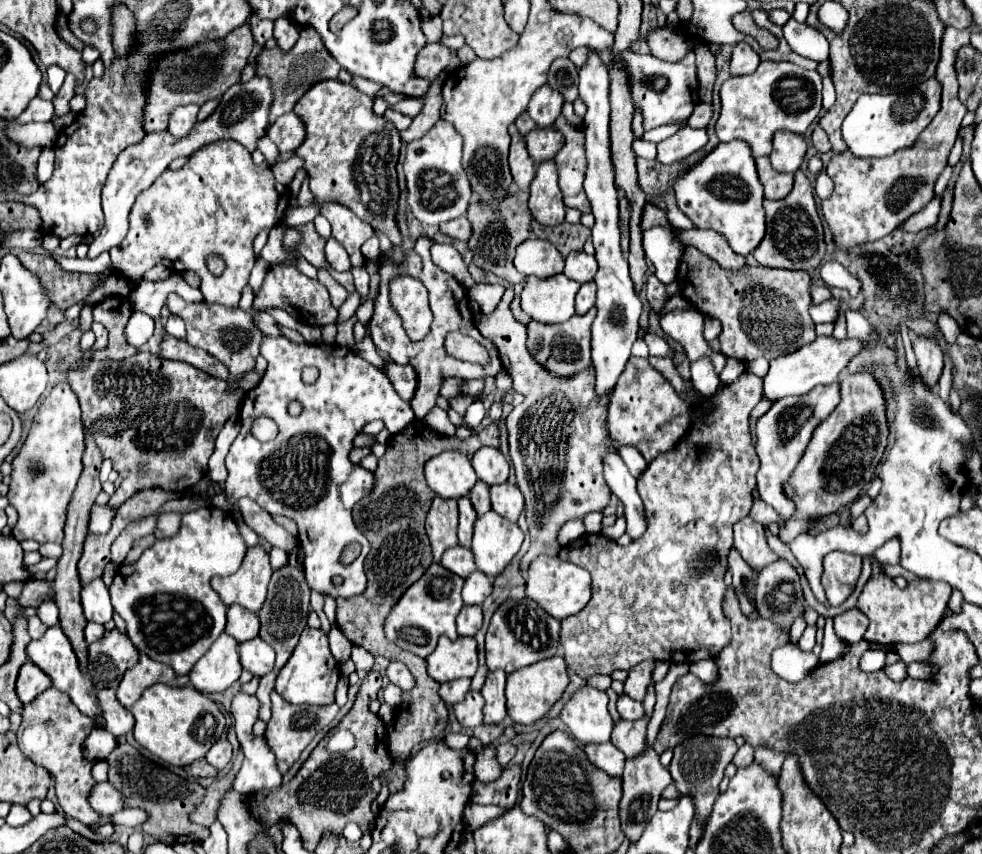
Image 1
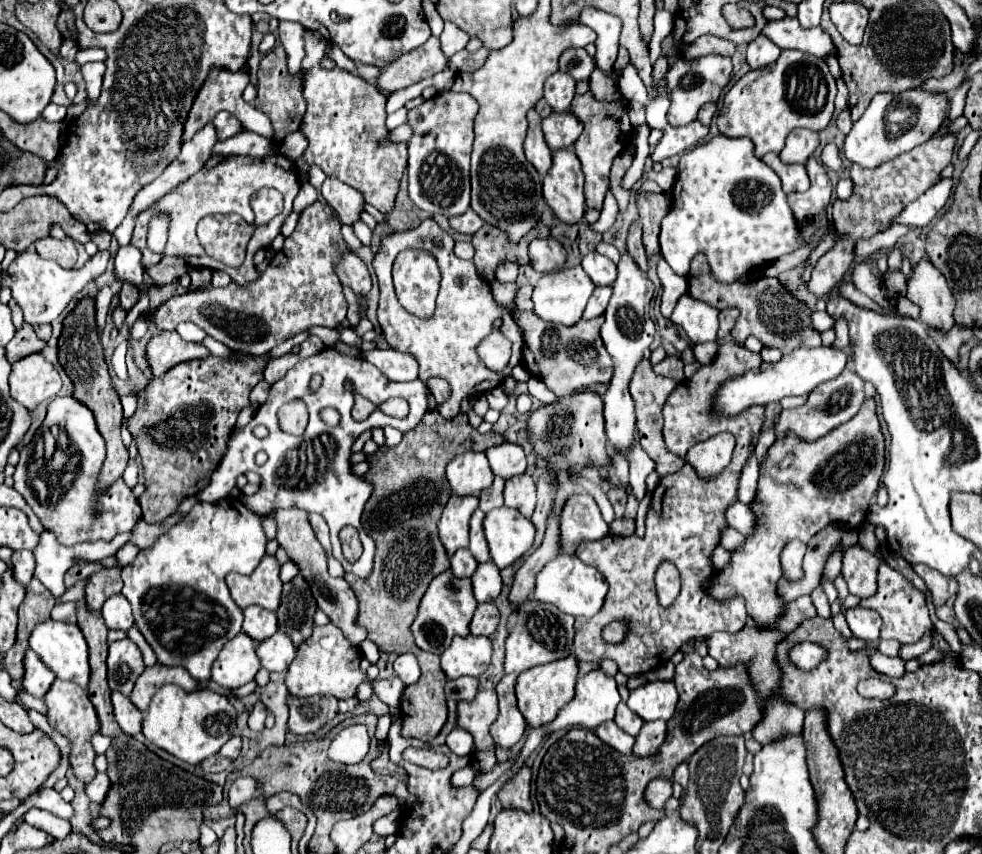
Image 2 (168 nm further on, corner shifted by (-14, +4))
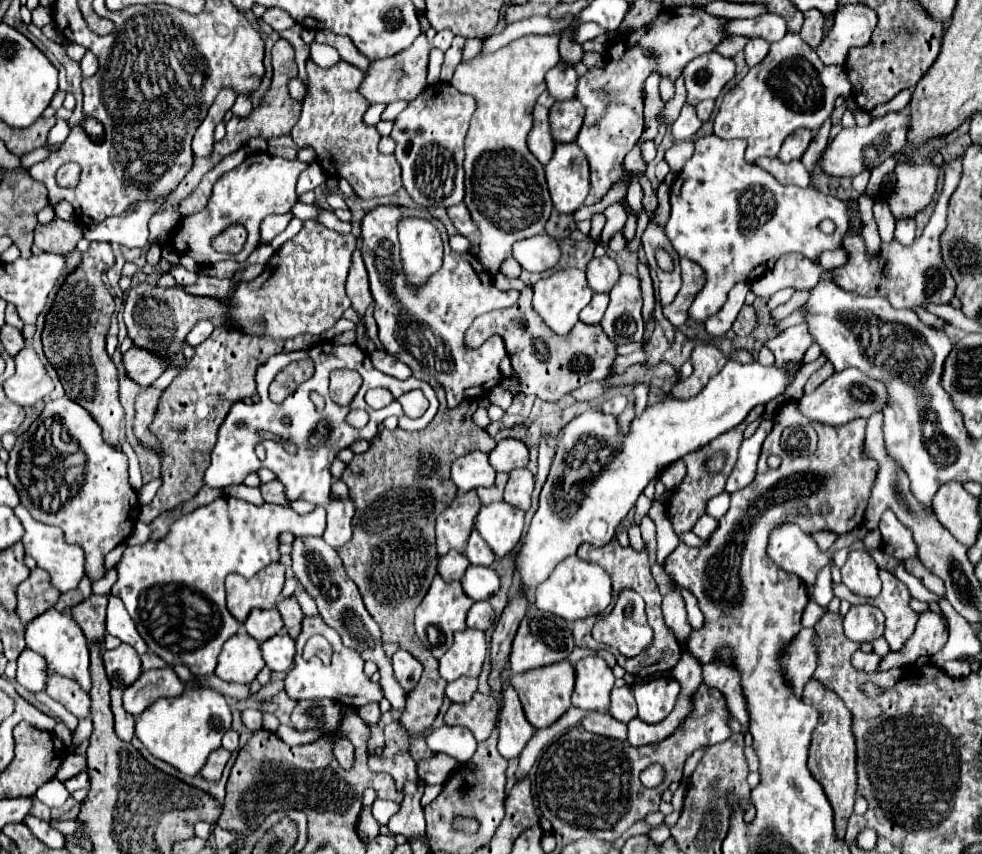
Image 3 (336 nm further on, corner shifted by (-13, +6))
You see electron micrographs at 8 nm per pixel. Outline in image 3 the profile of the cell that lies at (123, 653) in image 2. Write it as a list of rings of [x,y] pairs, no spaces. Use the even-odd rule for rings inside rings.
[[[121,644],[115,650],[105,650],[101,658],[107,670],[109,682],[115,688],[131,686],[137,680],[137,676],[141,674],[139,654],[129,644]]]

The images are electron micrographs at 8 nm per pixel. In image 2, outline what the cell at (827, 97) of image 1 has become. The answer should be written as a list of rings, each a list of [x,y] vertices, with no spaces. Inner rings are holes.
[[[841,77],[836,80],[836,84],[838,92],[835,99],[835,112],[839,113],[842,110],[848,109],[849,97],[847,86]]]

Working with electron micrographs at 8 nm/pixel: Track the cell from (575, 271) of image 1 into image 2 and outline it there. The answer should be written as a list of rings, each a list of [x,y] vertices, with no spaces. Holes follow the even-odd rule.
[[[598,252],[586,254],[582,258],[582,268],[596,286],[612,286],[612,282],[616,280],[616,264]]]

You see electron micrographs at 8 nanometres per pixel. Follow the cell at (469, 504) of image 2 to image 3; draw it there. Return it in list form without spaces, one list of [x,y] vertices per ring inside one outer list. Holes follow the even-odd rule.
[[[459,492],[453,504],[437,516],[437,554],[445,556],[451,548],[457,552],[465,550],[465,542],[473,532],[473,520],[481,508],[477,492]]]

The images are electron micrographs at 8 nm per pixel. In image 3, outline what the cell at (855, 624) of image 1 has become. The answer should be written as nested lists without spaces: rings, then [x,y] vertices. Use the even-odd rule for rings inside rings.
[[[851,606],[847,616],[843,618],[845,636],[857,644],[873,642],[875,638],[883,636],[883,622],[885,616],[879,608],[873,606]]]

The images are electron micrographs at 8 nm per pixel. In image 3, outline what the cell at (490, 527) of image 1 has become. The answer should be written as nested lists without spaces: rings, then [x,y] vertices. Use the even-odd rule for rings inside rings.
[[[493,502],[493,506],[483,506],[477,514],[475,530],[501,558],[517,546],[523,534],[523,518],[523,510],[517,510],[507,502]]]

